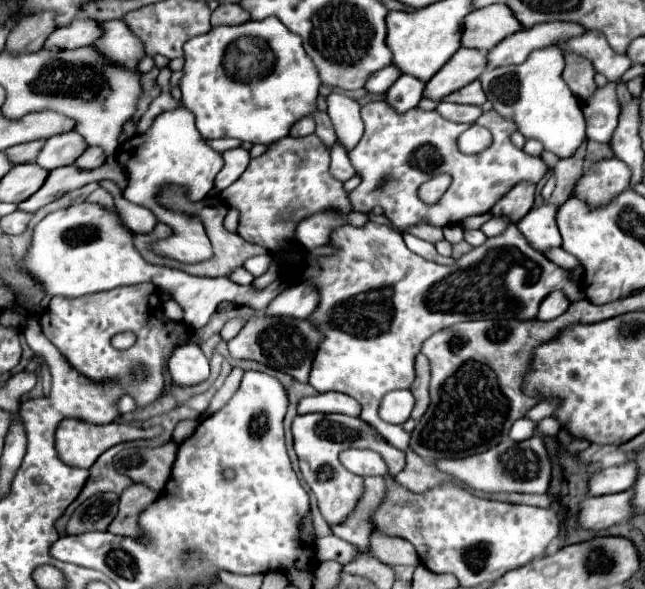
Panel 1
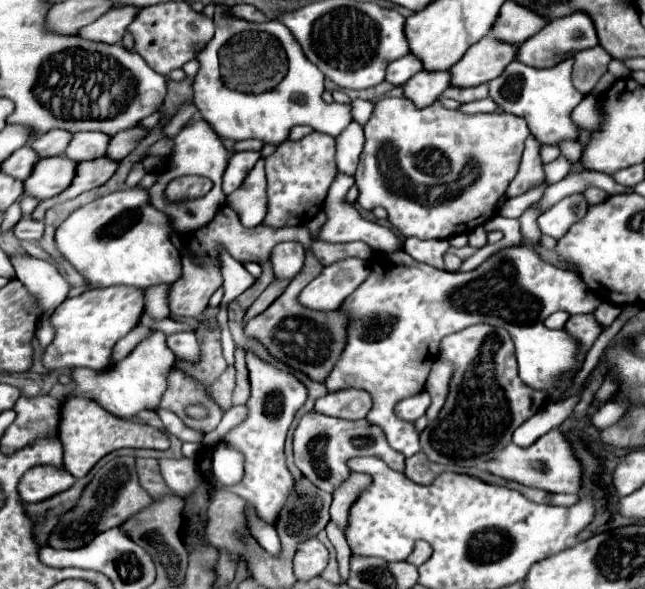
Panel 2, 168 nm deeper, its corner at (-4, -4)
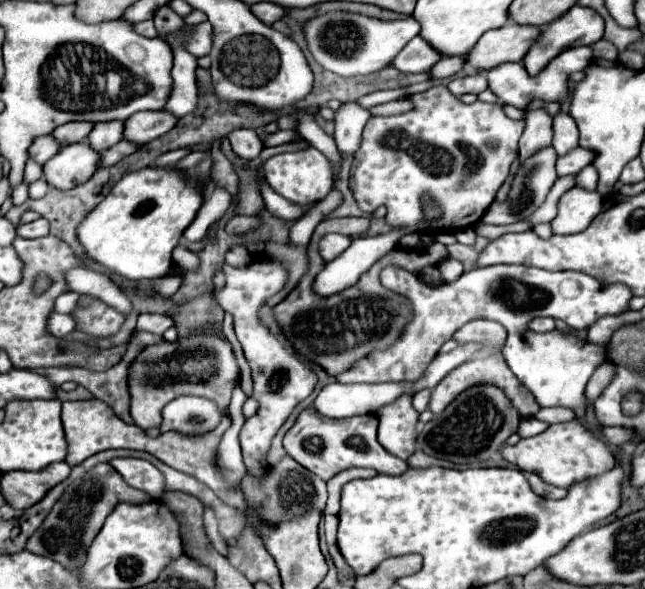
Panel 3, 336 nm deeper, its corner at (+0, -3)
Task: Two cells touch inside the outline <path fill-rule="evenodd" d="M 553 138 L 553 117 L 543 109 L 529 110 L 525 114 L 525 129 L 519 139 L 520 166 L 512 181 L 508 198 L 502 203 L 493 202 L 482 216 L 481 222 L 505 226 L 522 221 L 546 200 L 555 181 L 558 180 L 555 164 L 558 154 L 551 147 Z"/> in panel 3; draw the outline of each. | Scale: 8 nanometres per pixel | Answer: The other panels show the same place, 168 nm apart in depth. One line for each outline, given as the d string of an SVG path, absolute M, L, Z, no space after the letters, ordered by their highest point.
M543 109L529 110L525 114L525 129L519 139L519 160L538 154L544 147L551 146L553 138L553 117Z
M549 146L521 163L509 189L508 198L502 203L493 202L486 210L486 214L482 216L481 222L499 226L509 225L524 220L526 216L540 207L555 181L558 180L555 169L557 157L559 155L556 154L554 147Z

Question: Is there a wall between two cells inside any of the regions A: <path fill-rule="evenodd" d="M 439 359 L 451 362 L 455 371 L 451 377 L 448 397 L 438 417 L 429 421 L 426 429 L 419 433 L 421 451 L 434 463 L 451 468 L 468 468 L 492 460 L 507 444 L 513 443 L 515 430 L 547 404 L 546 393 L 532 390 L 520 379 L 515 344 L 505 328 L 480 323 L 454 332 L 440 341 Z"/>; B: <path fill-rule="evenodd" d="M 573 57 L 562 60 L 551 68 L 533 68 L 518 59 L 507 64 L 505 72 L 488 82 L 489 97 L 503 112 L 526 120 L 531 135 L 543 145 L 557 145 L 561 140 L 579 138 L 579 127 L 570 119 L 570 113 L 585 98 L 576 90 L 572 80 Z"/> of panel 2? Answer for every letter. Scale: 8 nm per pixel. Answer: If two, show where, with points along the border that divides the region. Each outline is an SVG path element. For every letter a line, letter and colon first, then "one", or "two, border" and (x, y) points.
A: one
B: one

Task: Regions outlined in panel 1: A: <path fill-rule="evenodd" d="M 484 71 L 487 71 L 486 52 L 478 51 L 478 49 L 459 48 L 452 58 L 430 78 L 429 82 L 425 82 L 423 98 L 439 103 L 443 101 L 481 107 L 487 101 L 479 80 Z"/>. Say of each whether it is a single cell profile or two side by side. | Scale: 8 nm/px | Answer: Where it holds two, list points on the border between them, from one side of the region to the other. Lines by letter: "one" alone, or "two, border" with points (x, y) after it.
A: two, border (478, 79), (473, 79), (449, 93), (443, 100)

